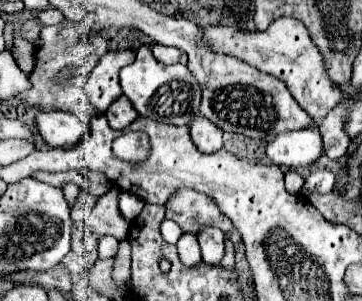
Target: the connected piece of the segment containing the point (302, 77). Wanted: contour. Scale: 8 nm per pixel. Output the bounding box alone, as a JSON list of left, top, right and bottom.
[201,16,345,122]

